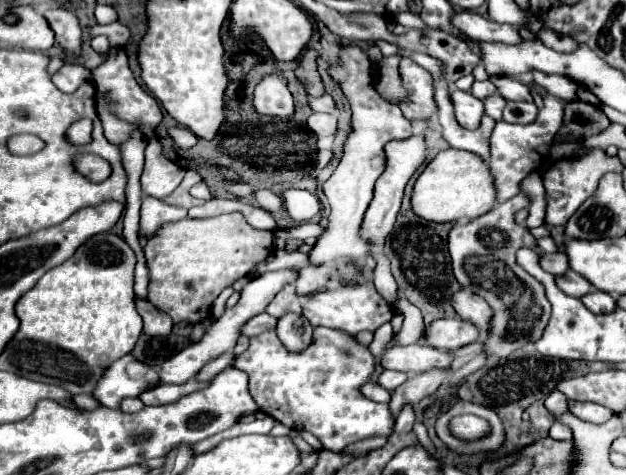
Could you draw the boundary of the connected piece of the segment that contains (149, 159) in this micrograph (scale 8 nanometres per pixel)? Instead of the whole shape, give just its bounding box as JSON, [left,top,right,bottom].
[141,135,185,199]

